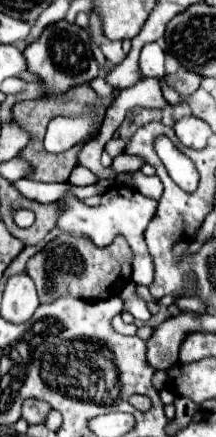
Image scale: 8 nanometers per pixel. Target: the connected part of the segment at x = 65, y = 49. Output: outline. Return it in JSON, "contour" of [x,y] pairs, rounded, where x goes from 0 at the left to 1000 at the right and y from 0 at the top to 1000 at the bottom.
{"contour":[[[273,46],[218,64],[199,64],[190,82],[153,92],[116,114],[134,165],[171,169],[199,188],[218,188],[208,215],[282,215],[292,206],[319,206],[329,197],[366,197],[412,188],[458,169],[458,146],[431,133],[431,119],[412,110],[412,78],[394,64],[329,55],[310,46]]]}

